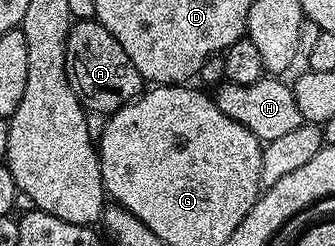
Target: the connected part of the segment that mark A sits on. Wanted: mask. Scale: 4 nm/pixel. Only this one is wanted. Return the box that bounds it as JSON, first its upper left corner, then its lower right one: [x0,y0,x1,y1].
[65,19,145,117]

